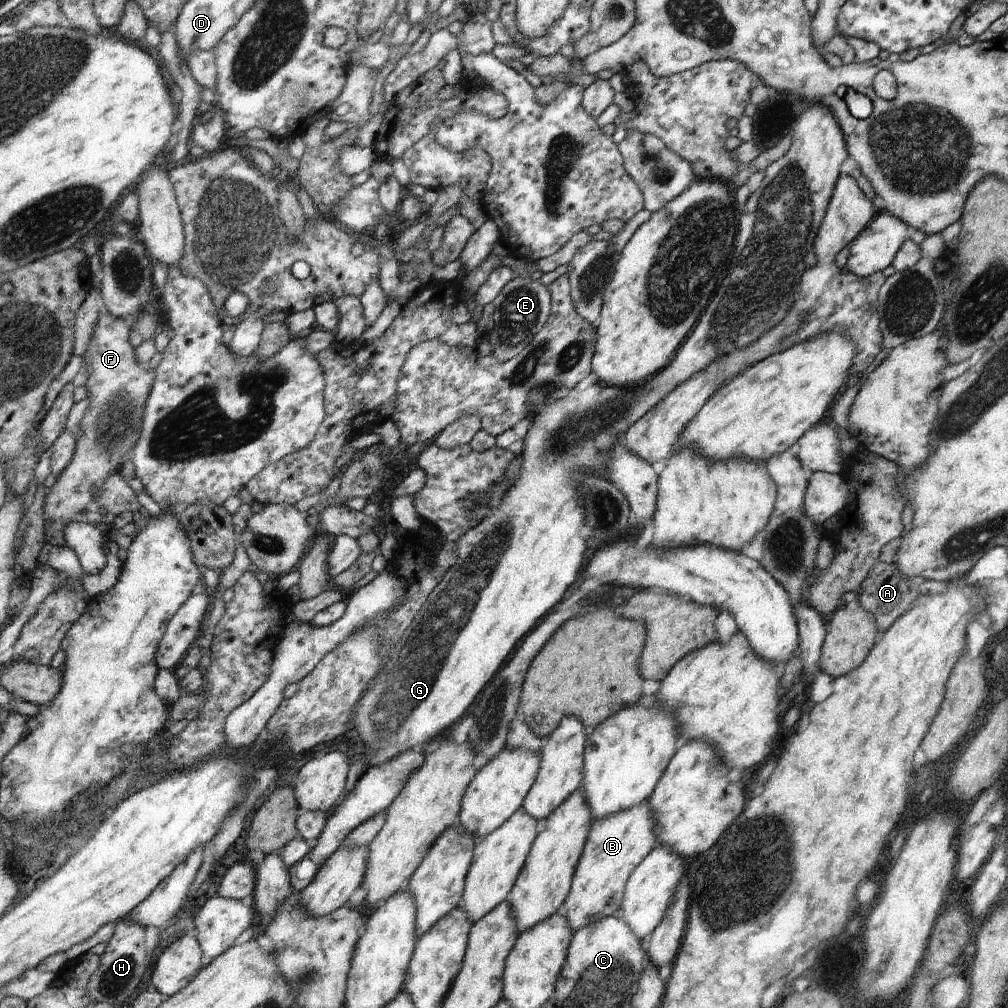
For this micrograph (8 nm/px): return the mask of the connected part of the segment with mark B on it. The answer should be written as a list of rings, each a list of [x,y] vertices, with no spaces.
[[[648,801],[593,823],[588,844],[572,882],[572,891],[561,909],[574,932],[619,913],[629,878],[657,844],[659,840]]]

